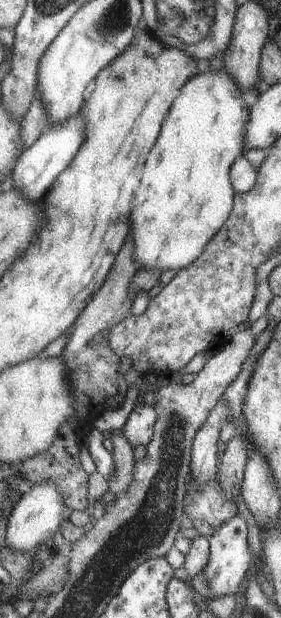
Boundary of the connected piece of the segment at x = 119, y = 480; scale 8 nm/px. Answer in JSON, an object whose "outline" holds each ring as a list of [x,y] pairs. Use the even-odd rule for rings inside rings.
{"outline":[[[124,429],[110,431],[112,443],[114,443],[114,459],[118,465],[118,473],[108,479],[110,491],[116,495],[122,495],[132,485],[134,473],[136,473],[136,459],[134,459],[134,443],[124,435]]]}

